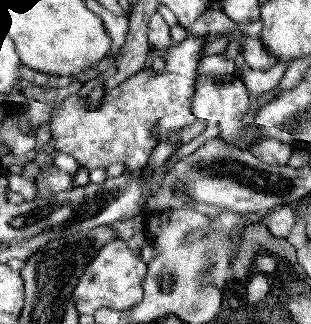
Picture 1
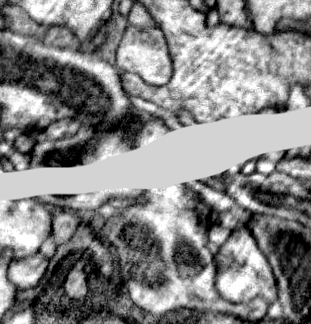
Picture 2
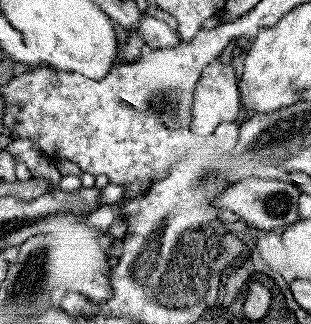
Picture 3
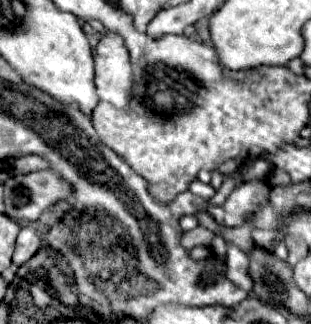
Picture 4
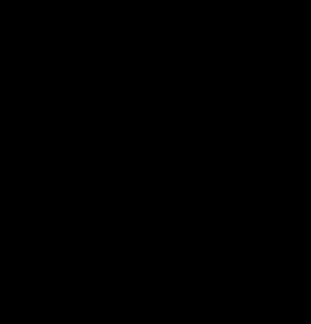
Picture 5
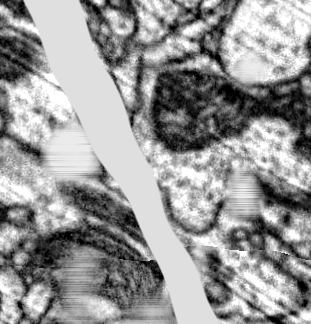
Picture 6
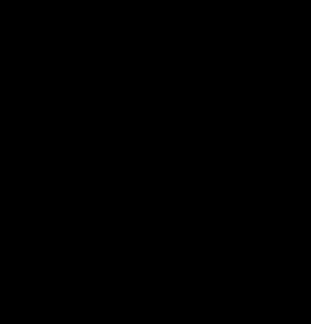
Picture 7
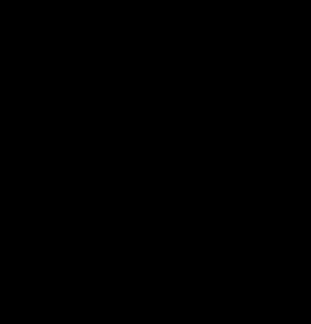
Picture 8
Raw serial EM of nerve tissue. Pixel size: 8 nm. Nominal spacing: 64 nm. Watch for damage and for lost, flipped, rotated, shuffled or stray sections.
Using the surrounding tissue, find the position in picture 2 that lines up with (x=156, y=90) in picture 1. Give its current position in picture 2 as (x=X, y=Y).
(x=211, y=47)

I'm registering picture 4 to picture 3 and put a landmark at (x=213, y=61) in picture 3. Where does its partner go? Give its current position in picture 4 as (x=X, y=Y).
(x=121, y=43)

